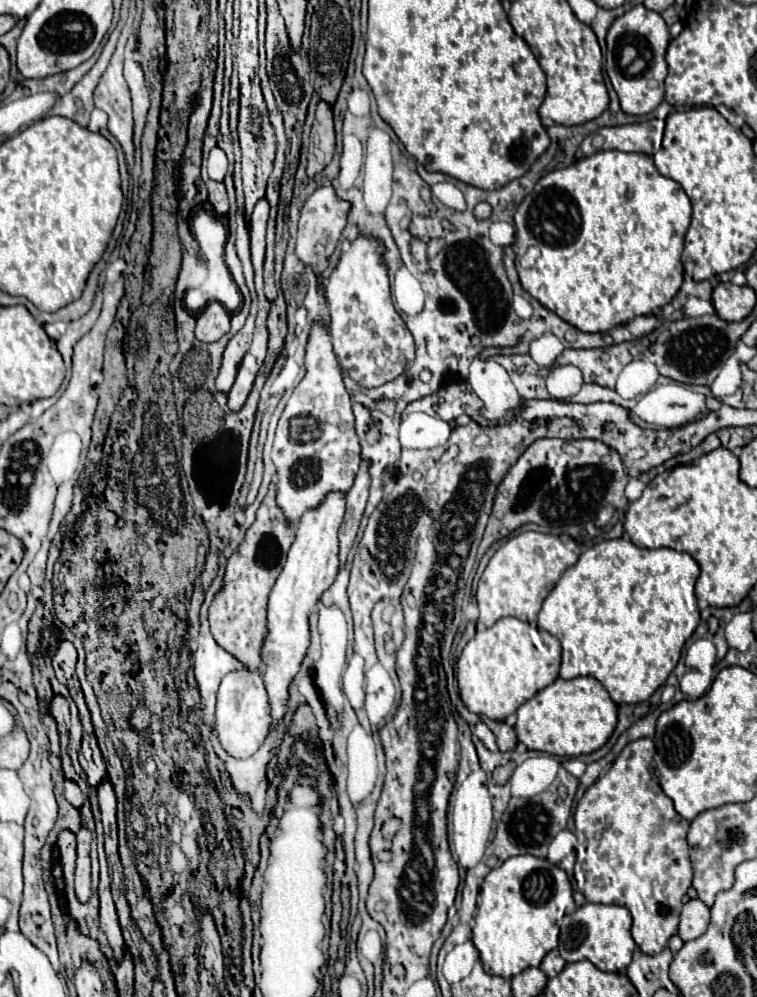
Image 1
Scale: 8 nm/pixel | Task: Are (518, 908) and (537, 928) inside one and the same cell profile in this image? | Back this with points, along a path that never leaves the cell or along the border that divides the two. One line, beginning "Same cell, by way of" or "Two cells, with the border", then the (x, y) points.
Same cell, by way of (525, 919)

